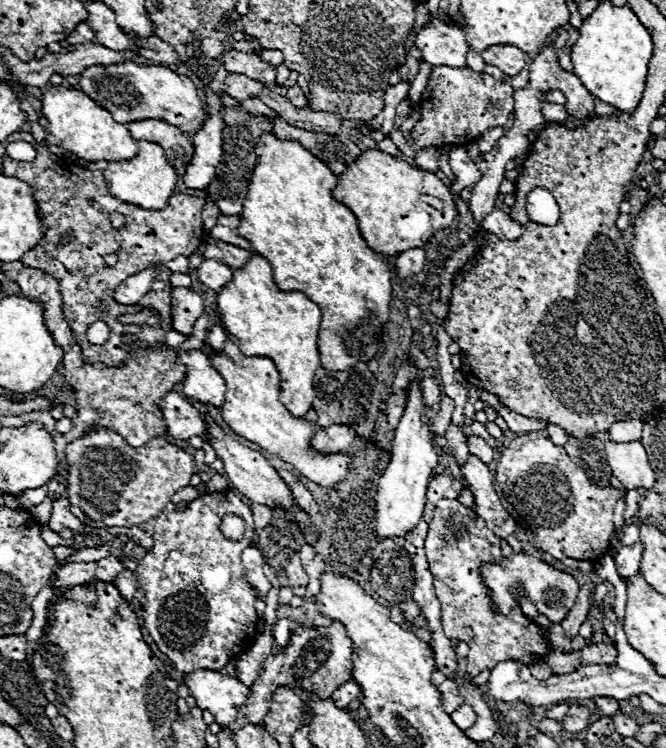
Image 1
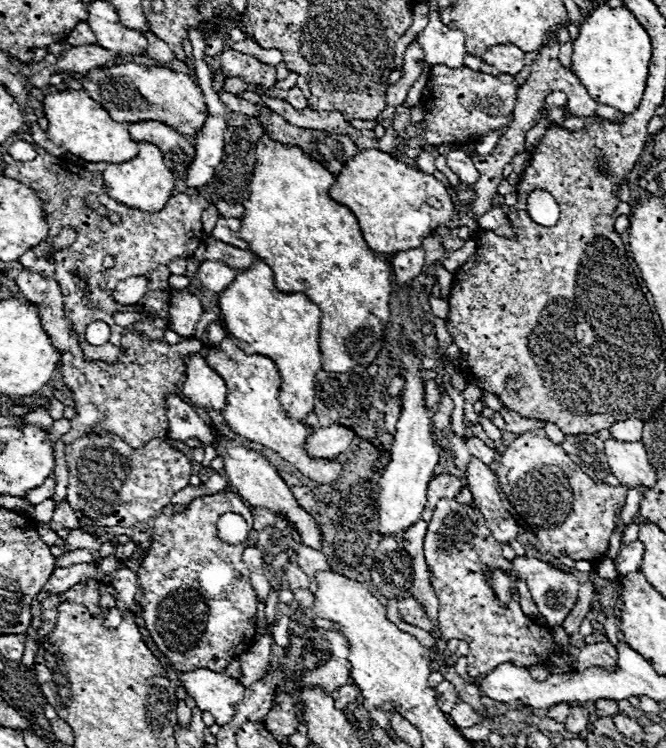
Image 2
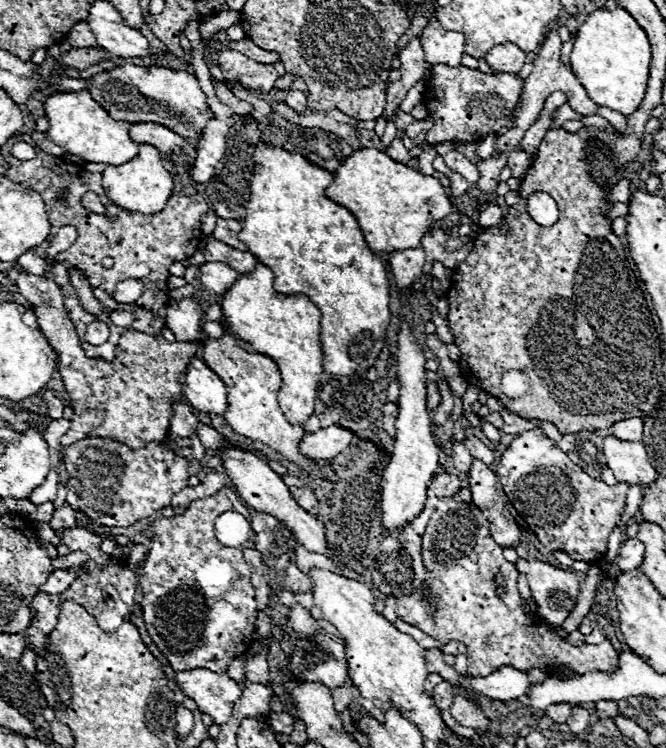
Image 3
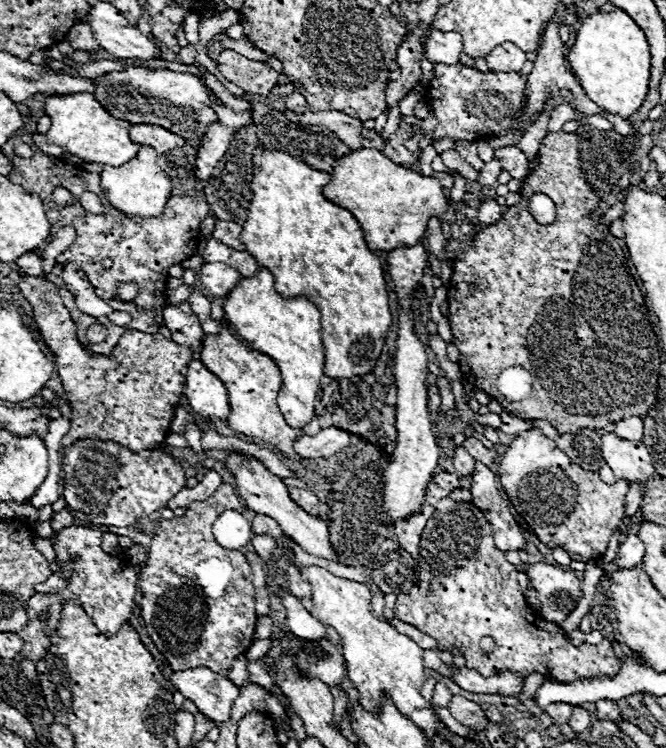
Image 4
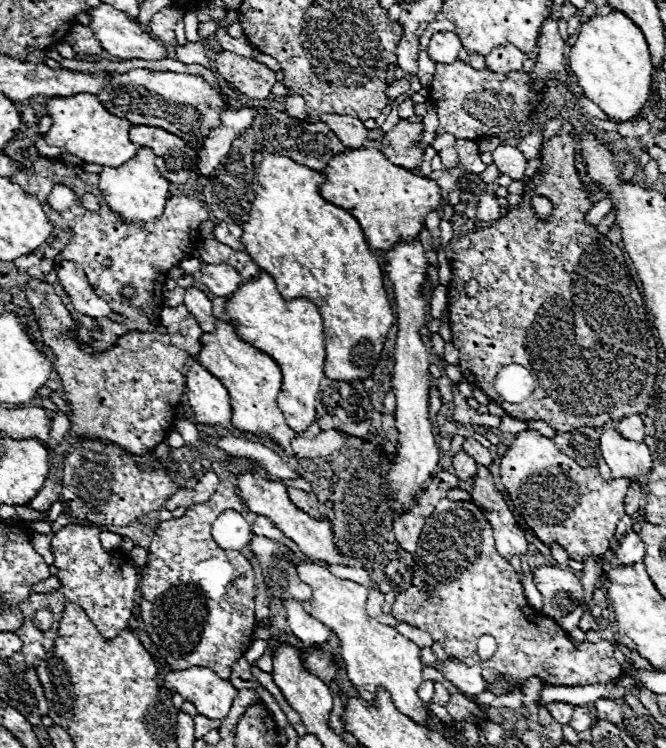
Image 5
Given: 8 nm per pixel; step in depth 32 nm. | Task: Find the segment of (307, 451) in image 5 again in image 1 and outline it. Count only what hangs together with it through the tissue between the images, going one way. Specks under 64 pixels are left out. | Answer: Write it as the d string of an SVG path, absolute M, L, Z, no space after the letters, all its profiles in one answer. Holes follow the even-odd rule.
M332 424L314 436L312 448L318 452L324 452L324 454L326 452L346 452L356 436L358 434L356 434L354 426Z

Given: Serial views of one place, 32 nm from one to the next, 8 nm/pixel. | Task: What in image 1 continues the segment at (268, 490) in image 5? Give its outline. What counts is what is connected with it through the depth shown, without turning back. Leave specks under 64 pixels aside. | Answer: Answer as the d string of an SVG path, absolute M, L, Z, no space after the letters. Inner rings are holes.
M206 414L206 418L204 418L204 422L206 422L206 428L208 428L208 444L216 450L216 456L224 462L224 472L226 472L230 484L232 484L242 496L246 496L248 500L252 500L252 502L256 502L256 504L264 504L264 506L270 506L270 508L274 508L274 506L290 508L292 514L294 514L294 518L296 518L296 522L302 524L302 532L304 532L306 542L312 544L314 538L312 538L312 532L310 532L310 528L308 528L310 516L294 506L294 500L292 500L292 494L290 494L288 486L282 482L282 478L276 474L276 470L270 466L270 462L268 462L260 452L250 450L250 448L242 446L240 442L236 442L234 438L230 438L228 434L224 434L224 430L222 430L208 414Z

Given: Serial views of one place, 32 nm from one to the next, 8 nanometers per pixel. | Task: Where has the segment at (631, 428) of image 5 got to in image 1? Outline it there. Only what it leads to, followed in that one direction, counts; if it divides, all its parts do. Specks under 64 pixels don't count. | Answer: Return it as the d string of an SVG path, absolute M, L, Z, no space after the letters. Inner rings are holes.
M628 420L628 422L614 422L608 428L610 440L614 442L630 442L630 440L640 440L642 434L642 422L640 420Z

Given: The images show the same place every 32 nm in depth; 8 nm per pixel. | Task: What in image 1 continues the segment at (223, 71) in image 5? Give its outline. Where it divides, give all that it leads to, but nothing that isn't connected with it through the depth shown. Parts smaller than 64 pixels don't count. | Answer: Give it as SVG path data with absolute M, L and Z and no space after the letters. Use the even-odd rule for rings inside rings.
M230 50L222 56L222 62L226 64L228 72L234 74L246 74L252 80L260 80L264 84L270 84L276 80L276 68L268 62L264 62L258 54L254 52L236 52Z

